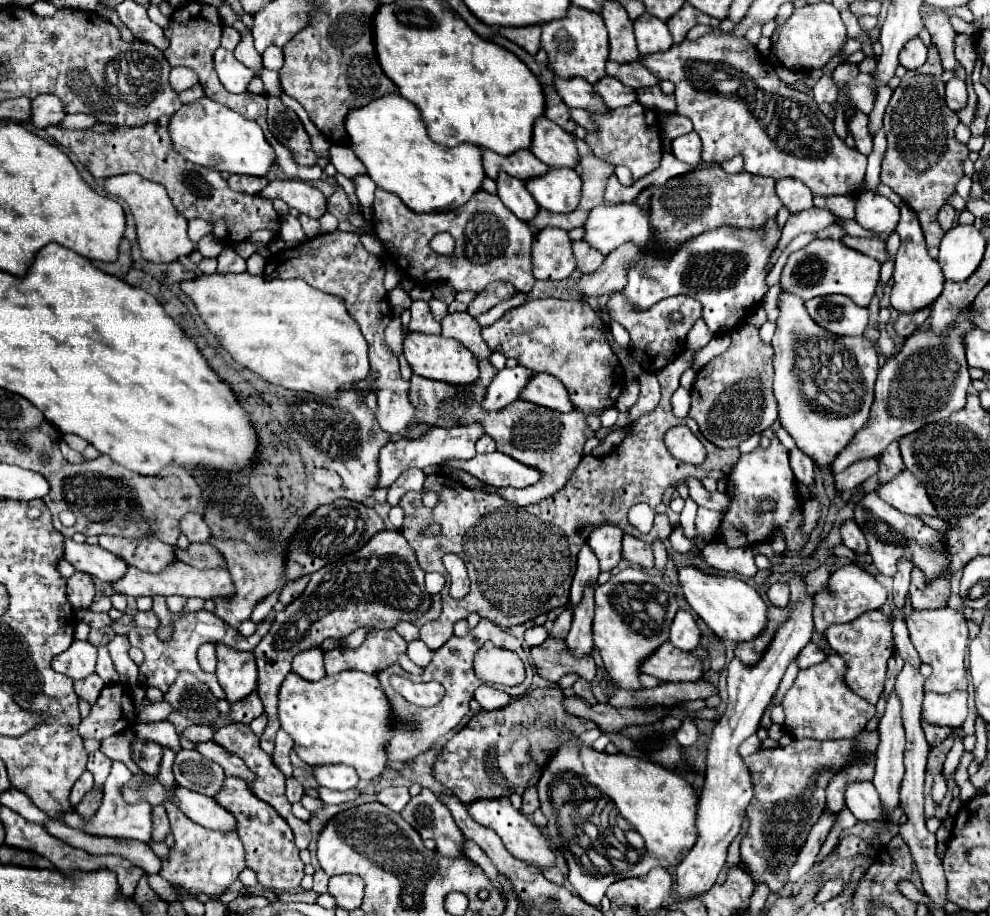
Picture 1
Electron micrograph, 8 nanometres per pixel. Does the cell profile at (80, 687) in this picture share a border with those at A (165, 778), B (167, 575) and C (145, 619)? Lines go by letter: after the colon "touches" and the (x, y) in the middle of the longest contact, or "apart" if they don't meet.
A: apart
B: apart
C: apart

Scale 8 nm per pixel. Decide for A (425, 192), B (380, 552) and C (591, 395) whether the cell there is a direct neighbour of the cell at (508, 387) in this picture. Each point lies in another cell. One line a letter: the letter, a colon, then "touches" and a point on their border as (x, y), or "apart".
A: apart
B: apart
C: touches (526, 368)

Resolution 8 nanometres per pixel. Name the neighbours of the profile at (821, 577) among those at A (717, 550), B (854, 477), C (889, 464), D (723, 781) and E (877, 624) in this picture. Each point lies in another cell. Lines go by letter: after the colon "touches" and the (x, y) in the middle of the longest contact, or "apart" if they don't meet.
A: apart
B: apart
C: apart
D: touches (805, 589)
E: apart

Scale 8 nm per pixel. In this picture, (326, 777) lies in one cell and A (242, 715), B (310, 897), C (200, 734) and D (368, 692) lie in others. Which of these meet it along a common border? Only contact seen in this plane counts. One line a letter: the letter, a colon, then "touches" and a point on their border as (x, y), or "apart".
A: apart
B: apart
C: apart
D: touches (340, 763)

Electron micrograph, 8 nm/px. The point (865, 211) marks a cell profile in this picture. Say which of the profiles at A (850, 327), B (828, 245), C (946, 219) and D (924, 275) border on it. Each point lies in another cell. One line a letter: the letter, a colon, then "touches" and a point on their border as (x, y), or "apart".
A: apart
B: apart
C: apart
D: touches (899, 219)

